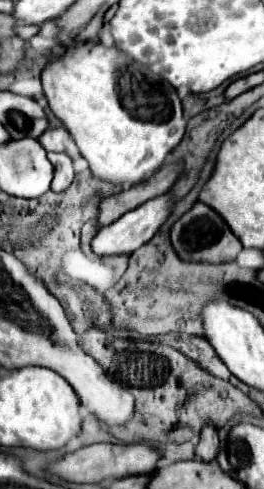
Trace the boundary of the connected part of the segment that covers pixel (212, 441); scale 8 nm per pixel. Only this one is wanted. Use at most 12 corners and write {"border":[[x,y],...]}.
{"border":[[213,425],[201,429],[197,455],[201,461],[213,461],[219,447]]}

